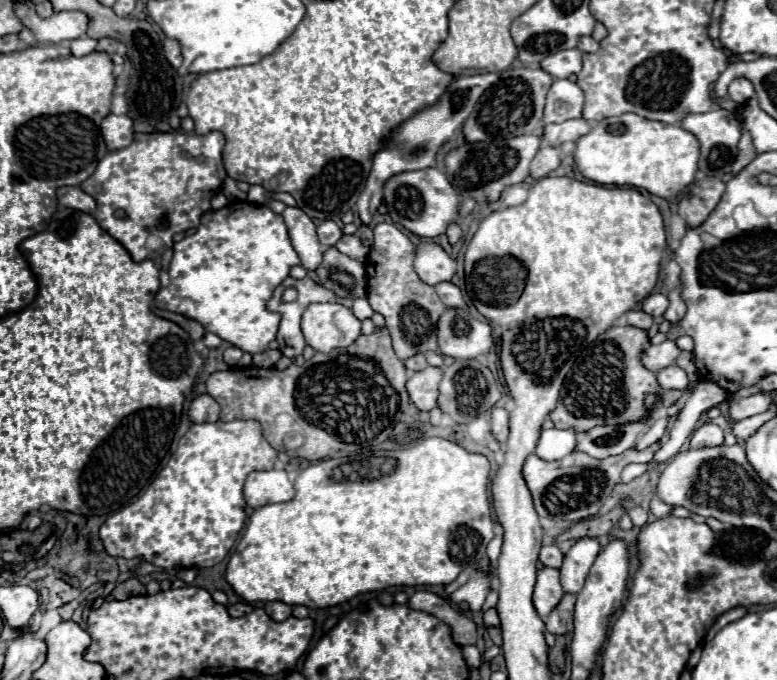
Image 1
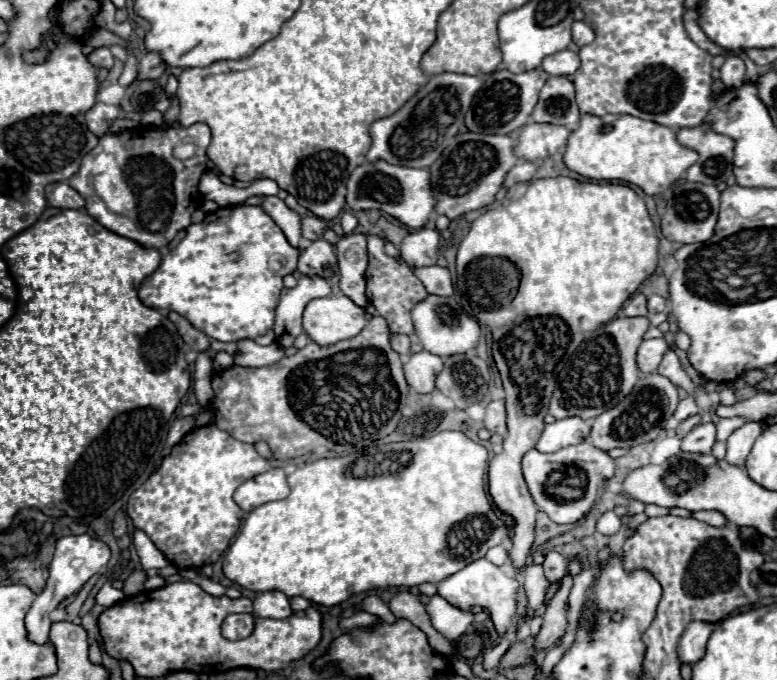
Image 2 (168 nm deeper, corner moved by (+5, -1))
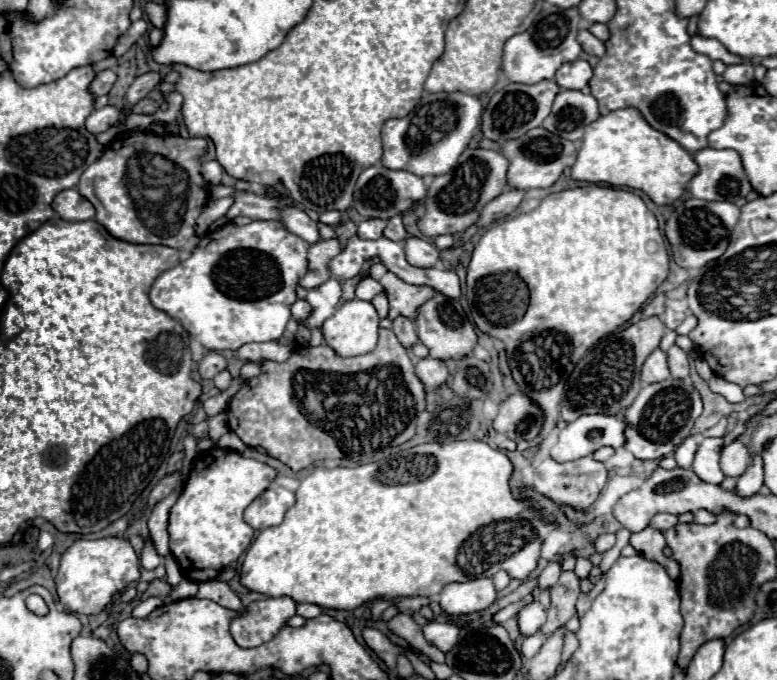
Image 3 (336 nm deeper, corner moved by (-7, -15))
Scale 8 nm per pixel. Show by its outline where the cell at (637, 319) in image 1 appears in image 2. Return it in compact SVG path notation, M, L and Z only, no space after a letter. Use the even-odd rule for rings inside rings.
M634 293L628 299L628 303L624 305L622 315L626 315L626 317L646 317L648 315L648 311L646 311L646 297L642 293Z

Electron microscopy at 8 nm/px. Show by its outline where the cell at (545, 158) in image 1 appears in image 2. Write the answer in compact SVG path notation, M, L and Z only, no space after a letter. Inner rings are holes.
M520 161L520 163L508 173L504 185L506 185L506 187L512 187L514 183L530 181L530 179L536 175L536 169L538 169L538 163L532 163L532 161Z

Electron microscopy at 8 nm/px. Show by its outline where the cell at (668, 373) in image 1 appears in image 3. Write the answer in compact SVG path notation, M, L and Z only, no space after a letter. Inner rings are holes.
M672 345L668 351L668 369L672 373L672 377L678 377L678 379L684 379L688 377L688 355L686 351L682 351L678 345Z

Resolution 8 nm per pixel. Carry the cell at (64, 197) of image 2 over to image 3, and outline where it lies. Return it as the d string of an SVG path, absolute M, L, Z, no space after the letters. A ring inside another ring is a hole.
M76 189L60 191L52 201L52 209L66 221L84 221L94 217L92 203L84 199Z

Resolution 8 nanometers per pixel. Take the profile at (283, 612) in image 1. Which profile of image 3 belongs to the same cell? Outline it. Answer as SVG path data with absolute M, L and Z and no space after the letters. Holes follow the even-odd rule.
M266 597L250 603L242 615L234 617L230 633L240 647L258 647L294 615L296 603L290 597Z

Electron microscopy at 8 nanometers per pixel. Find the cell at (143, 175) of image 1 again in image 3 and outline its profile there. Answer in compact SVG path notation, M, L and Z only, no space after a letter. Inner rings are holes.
M136 131L132 135L122 135L118 139L114 139L110 145L106 145L104 153L100 159L96 159L80 177L80 183L78 183L78 191L82 197L86 197L94 209L96 209L96 219L100 225L104 225L108 229L110 235L118 237L118 239L124 239L124 241L130 241L130 243L152 243L152 245L168 245L168 247L184 247L188 243L188 239L194 235L194 223L202 211L202 207L206 205L206 199L208 199L208 189L206 189L206 183L200 175L200 161L202 157L206 155L206 141L202 137L180 137L180 135L154 135L150 131Z

